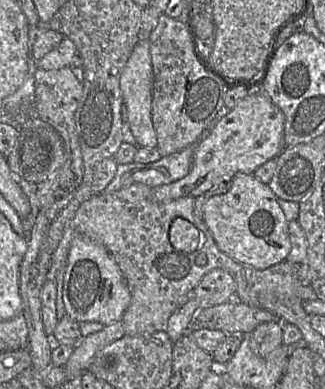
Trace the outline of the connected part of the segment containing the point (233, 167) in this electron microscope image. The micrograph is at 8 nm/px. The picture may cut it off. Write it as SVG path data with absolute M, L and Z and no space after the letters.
M248 93L195 144L189 173L169 185L152 188L153 199L167 203L186 196L196 198L222 182L233 179L238 173L253 175L258 167L276 159L284 150L284 120L282 111L265 93Z

